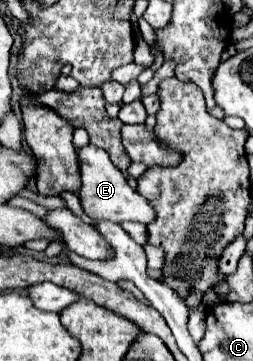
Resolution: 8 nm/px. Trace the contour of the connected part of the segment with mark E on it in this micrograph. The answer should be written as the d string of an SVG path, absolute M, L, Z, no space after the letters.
M82 146L76 148L78 154L78 164L80 164L80 174L82 174L82 186L80 186L80 202L84 212L92 218L92 220L112 220L112 222L126 222L126 220L134 220L134 222L142 222L148 224L154 220L154 210L152 206L136 192L128 186L124 174L112 164L108 152L104 152L98 146Z

